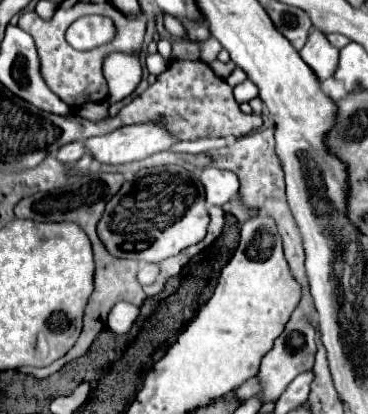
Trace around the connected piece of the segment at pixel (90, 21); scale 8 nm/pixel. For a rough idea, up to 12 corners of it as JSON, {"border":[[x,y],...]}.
{"border":[[83,16],[67,28],[67,42],[91,50],[113,38],[105,16]]}

